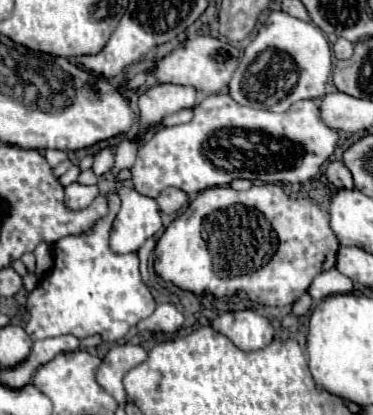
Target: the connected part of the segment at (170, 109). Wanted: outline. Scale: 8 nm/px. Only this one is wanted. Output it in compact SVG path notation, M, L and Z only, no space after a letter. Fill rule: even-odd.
M158 83L156 87L144 91L138 97L138 105L142 111L140 135L144 135L150 129L150 125L156 123L158 119L178 113L182 109L192 109L196 101L198 101L198 91L194 87Z

